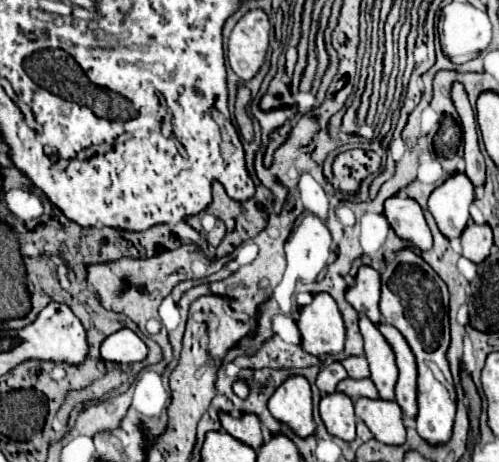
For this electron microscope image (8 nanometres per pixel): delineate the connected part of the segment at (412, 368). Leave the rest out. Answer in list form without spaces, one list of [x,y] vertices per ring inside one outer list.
[[[376,323],[378,331],[386,337],[390,343],[394,355],[396,355],[396,365],[398,365],[398,381],[396,381],[396,403],[402,407],[404,415],[416,417],[418,405],[416,405],[416,361],[412,355],[412,349],[408,347],[406,339],[402,333],[386,323]]]

